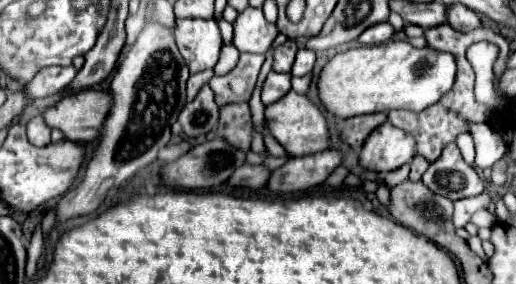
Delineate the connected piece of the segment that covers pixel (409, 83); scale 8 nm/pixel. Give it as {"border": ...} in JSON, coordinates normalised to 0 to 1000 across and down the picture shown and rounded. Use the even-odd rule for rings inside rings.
{"border":[[[756,144],[725,165],[690,165],[651,187],[616,264],[616,349],[647,412],[690,412],[729,391],[791,384],[814,391],[876,313],[884,215],[872,187],[841,173],[806,173],[791,144]]]}

